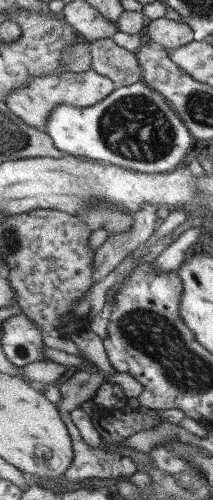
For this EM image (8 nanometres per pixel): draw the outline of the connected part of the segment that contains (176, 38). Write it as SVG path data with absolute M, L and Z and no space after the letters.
M163 17L148 21L146 34L148 34L147 39L159 44L164 50L176 49L193 42L190 26Z

